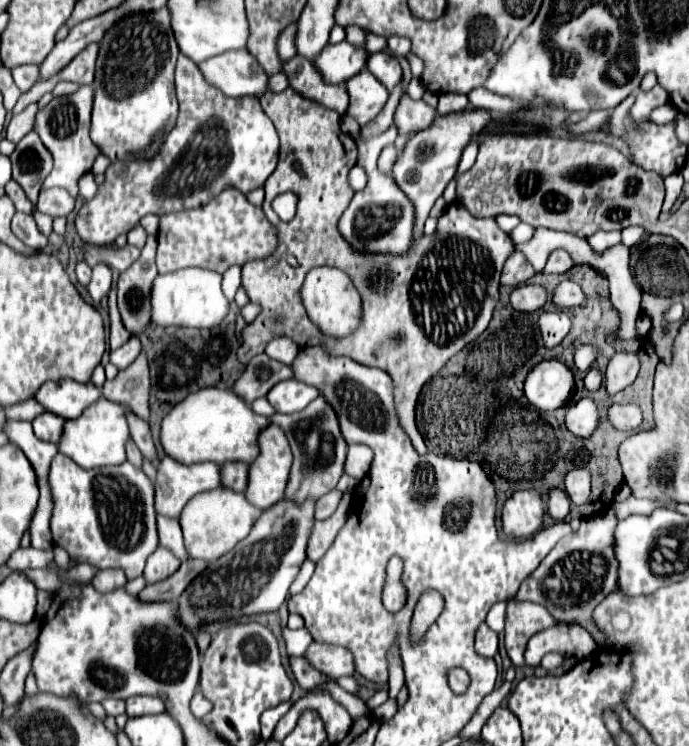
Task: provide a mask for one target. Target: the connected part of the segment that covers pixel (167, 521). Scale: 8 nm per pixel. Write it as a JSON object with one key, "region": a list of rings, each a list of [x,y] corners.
{"region":[[[156,514],[156,524],[158,524],[160,544],[164,544],[166,548],[172,548],[172,552],[176,552],[176,556],[180,556],[180,560],[186,560],[188,554],[184,552],[184,544],[182,544],[180,522],[176,518]]]}

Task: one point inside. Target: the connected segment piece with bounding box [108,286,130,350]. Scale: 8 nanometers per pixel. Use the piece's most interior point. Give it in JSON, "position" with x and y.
{"position":[118,335]}

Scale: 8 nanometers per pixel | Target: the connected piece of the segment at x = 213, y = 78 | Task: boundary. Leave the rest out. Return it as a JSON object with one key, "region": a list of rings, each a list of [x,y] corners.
{"region":[[[226,52],[200,64],[204,78],[226,96],[262,96],[268,88],[268,74],[248,52]]]}

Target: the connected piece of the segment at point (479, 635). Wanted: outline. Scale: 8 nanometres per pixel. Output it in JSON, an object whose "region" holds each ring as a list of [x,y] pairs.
{"region":[[[482,624],[476,632],[476,652],[486,658],[492,658],[498,652],[498,636],[486,624]]]}

